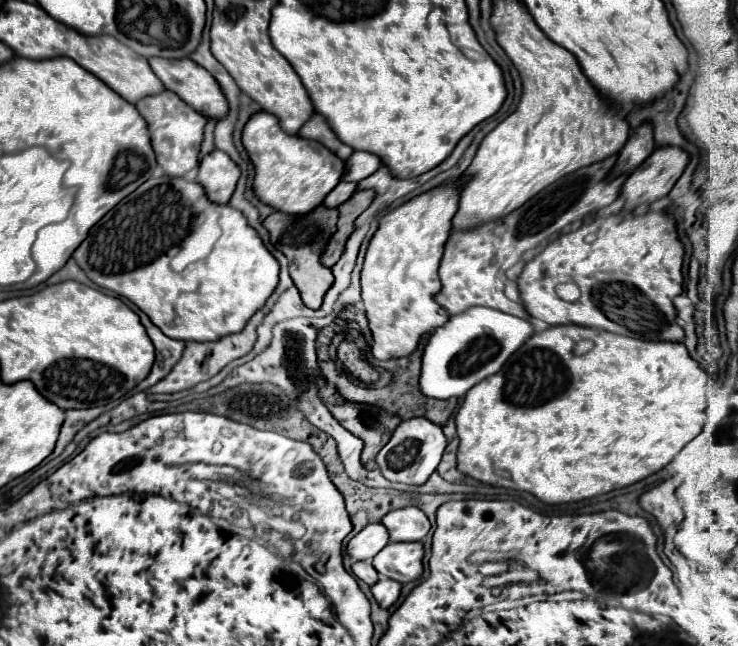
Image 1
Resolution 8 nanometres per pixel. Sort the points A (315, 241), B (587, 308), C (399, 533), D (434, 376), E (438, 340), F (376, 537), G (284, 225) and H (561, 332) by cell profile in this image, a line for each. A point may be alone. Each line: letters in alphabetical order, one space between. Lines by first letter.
A G
B
C
D E
F
H

